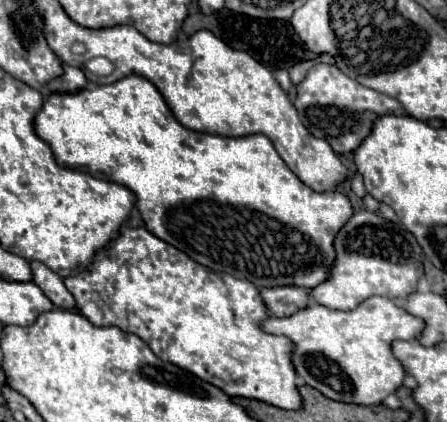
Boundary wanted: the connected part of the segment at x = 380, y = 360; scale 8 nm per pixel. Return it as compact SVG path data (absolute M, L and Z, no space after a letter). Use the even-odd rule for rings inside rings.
M371 296L355 310L339 312L321 304L309 304L299 312L277 318L269 316L261 328L269 334L287 336L293 342L291 362L297 376L323 396L353 404L381 404L405 378L405 370L391 352L393 340L415 340L423 320L405 312L389 298Z

